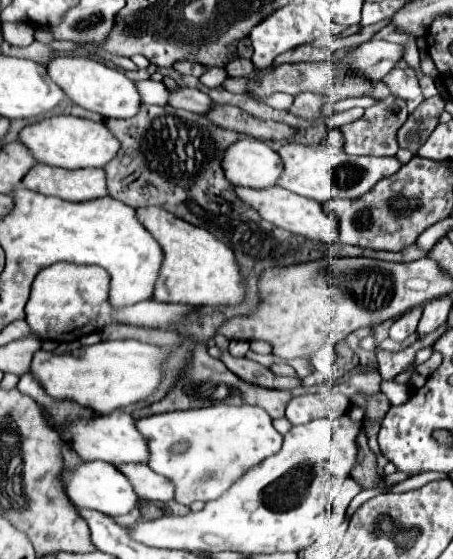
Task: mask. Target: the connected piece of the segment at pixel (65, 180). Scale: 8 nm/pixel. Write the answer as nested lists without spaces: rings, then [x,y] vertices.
[[[36,164],[22,178],[20,184],[24,184],[28,190],[34,190],[46,196],[58,196],[70,202],[84,202],[84,200],[106,196],[102,168],[64,170],[48,164]]]

